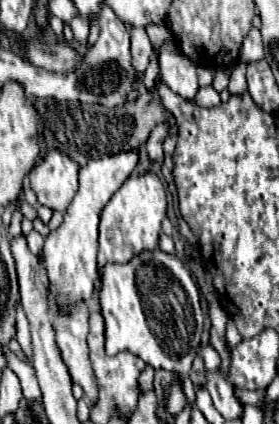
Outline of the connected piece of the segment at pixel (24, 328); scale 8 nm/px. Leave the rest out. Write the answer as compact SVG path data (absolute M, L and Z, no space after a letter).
M21 306L17 308L17 342L21 344L23 352L25 352L27 357L31 360L31 334L29 334L29 324L27 324L27 320L25 320L25 314L23 314Z

